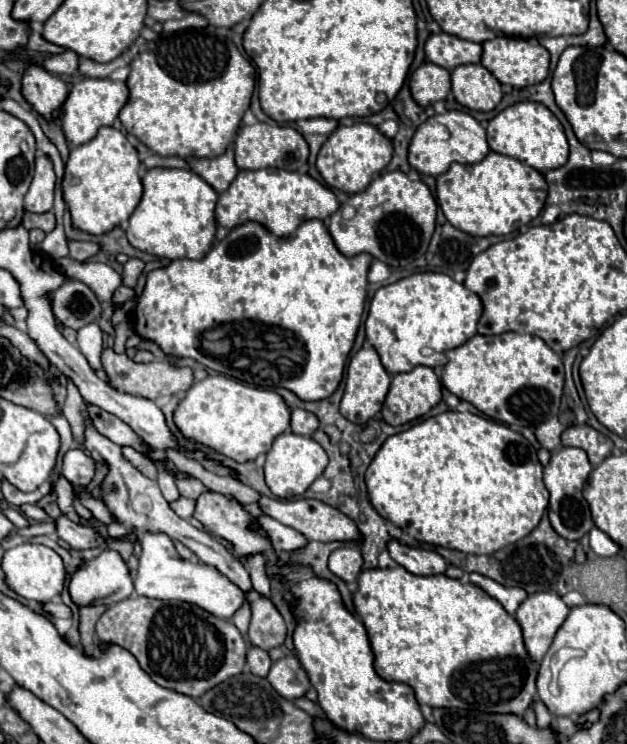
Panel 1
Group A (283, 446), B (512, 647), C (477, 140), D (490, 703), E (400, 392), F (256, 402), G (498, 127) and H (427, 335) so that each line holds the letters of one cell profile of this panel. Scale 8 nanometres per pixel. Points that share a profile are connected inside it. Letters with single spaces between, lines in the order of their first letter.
A
B D
C
E
F
G
H

